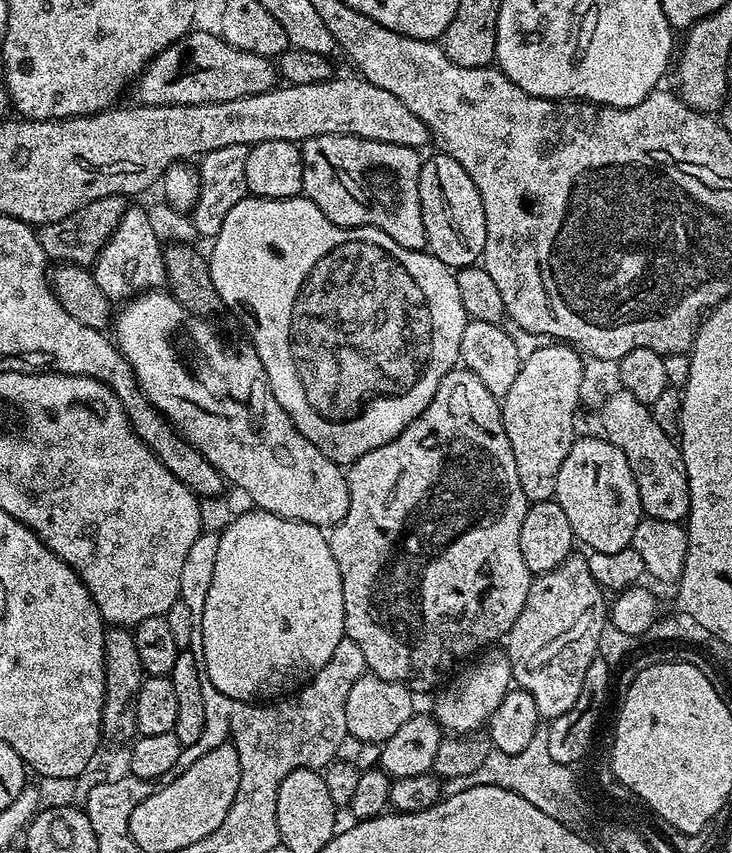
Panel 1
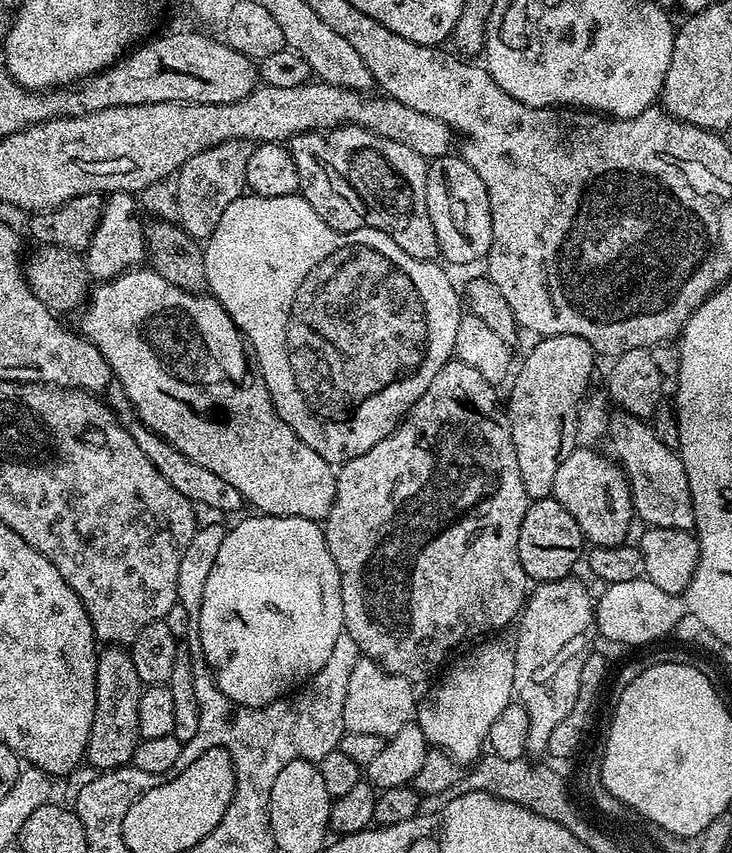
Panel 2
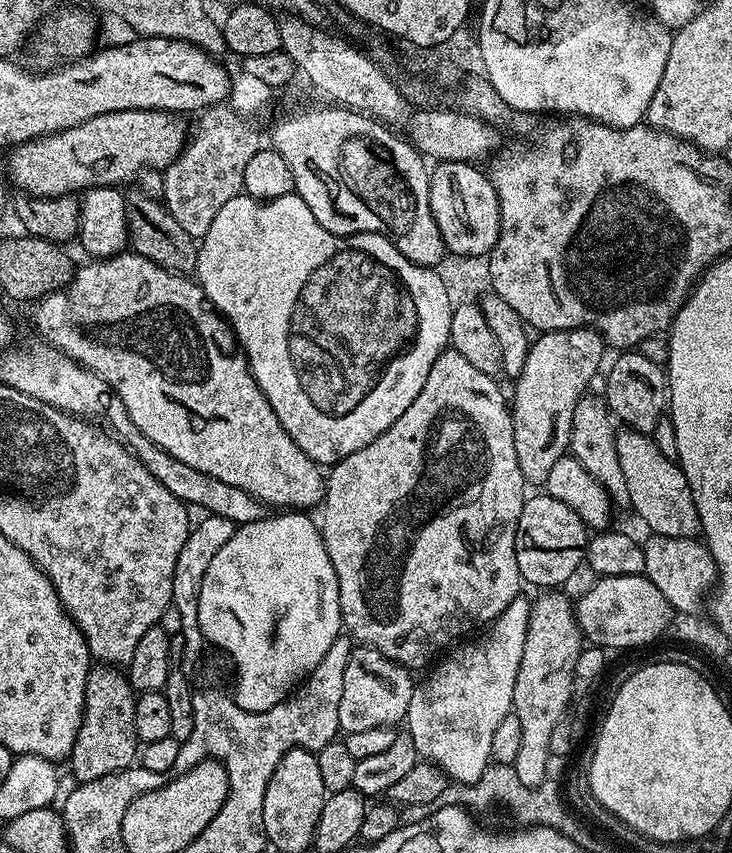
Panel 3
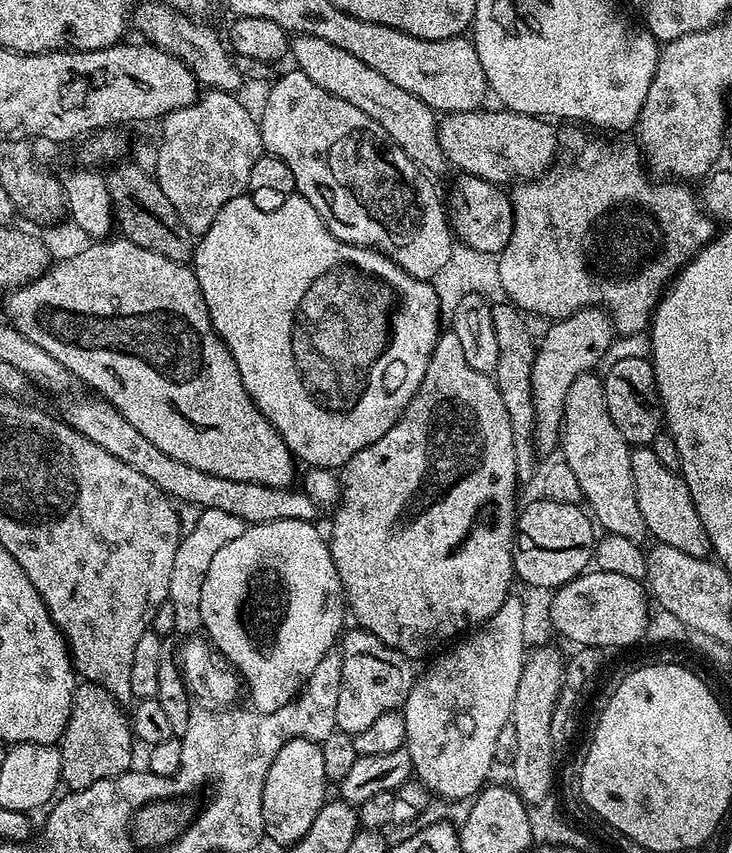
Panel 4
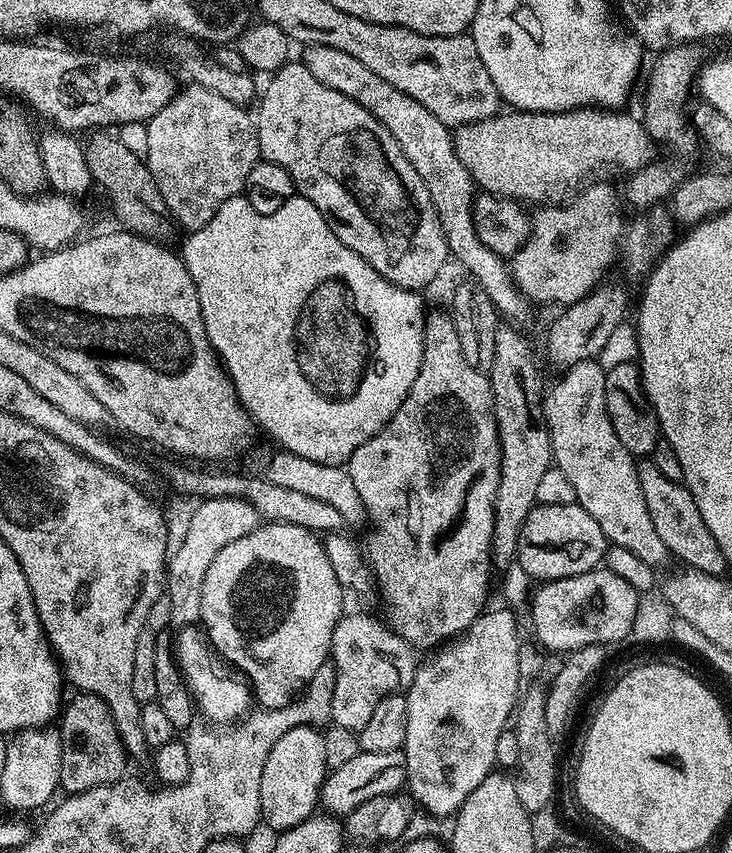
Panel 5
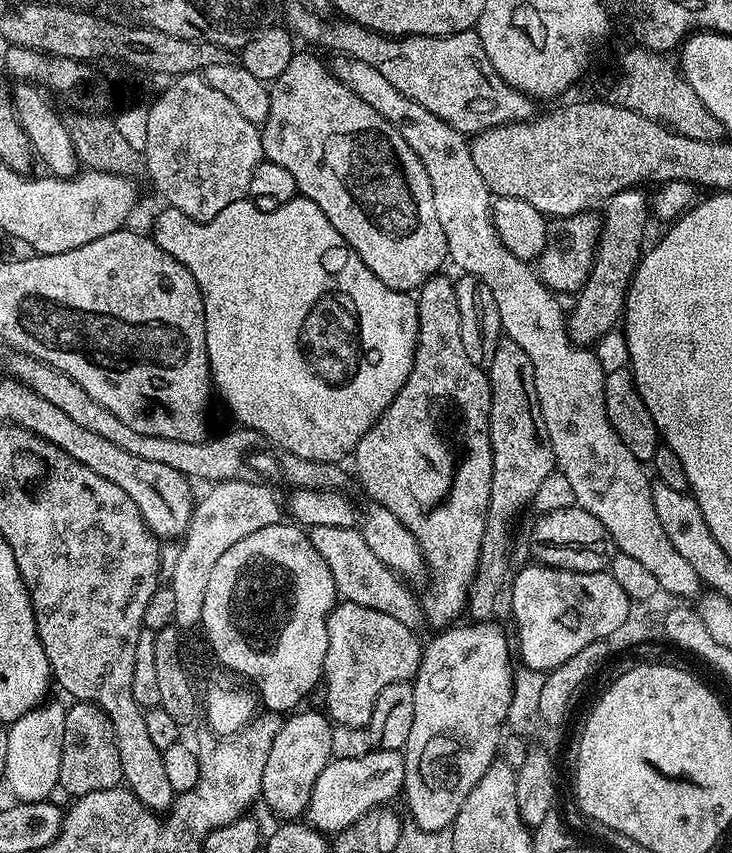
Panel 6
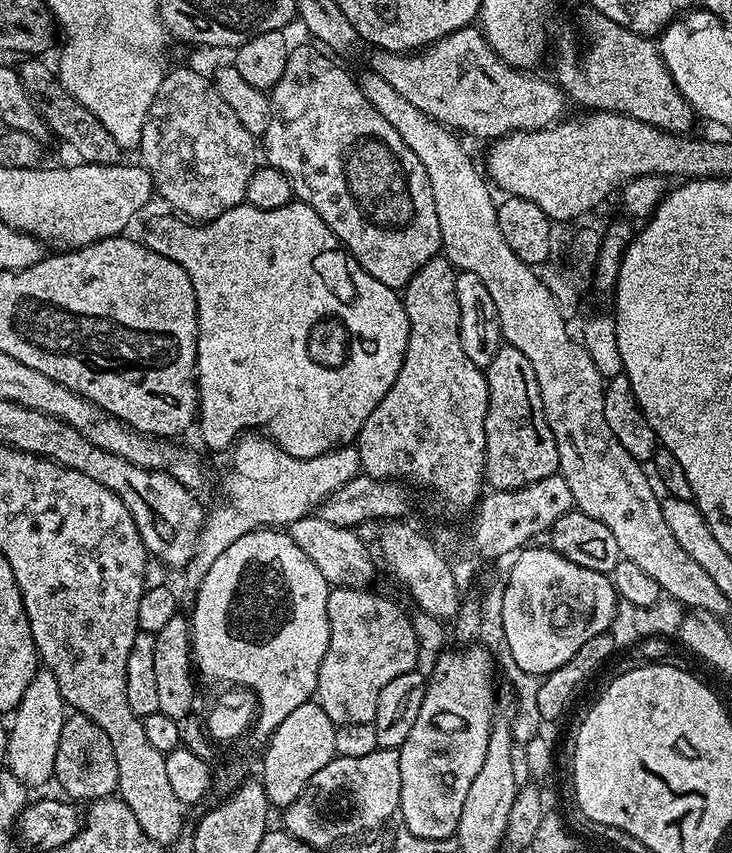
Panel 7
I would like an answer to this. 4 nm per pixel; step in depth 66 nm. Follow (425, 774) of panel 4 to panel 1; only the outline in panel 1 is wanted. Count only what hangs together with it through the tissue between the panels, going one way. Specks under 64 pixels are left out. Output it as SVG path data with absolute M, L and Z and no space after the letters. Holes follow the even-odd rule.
M496 650L485 651L475 661L477 664L473 668L466 669L452 685L449 683L439 693L441 696L436 700L434 715L437 724L445 733L471 734L483 729L487 725L488 719L494 714L494 710L498 710L498 702L502 702L502 698L513 687L512 667L507 655L503 651L492 651Z

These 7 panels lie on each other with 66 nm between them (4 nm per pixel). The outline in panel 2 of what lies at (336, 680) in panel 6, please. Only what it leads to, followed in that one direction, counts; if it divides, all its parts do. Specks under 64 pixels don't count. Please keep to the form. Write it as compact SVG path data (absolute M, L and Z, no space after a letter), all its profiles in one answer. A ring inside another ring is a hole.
M361 658L350 674L350 686L346 690L346 706L342 706L342 722L345 729L354 734L372 734L385 738L398 734L402 726L413 723L418 707L418 695L413 681L405 676L388 672L378 662Z

